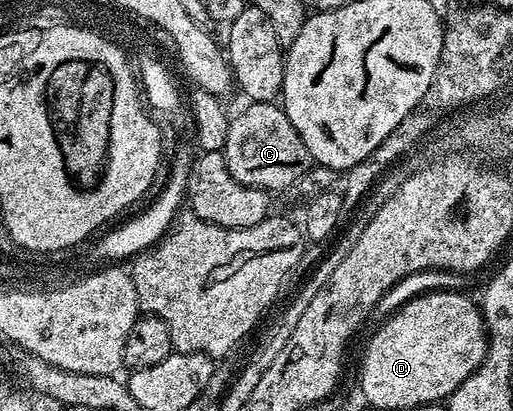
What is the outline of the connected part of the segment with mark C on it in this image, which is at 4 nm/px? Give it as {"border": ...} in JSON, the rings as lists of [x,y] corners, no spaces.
{"border":[[[255,102],[248,103],[246,107],[245,110],[230,119],[227,144],[223,151],[228,171],[231,172],[231,176],[234,176],[235,180],[239,180],[244,186],[259,187],[270,192],[294,187],[313,166],[307,146],[298,136],[298,130],[291,124],[284,107],[278,103]]]}

